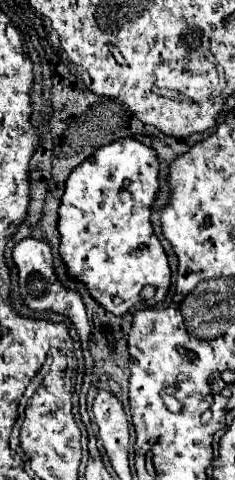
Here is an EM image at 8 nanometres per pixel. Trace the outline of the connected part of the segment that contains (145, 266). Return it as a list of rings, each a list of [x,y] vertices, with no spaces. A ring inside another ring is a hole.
[[[121,138],[99,148],[65,182],[57,210],[57,230],[61,234],[59,256],[67,276],[83,282],[91,298],[115,316],[123,316],[131,306],[141,302],[141,290],[145,286],[153,286],[157,292],[155,302],[161,302],[171,282],[167,254],[149,224],[157,188],[157,156],[149,146],[133,138]]]

